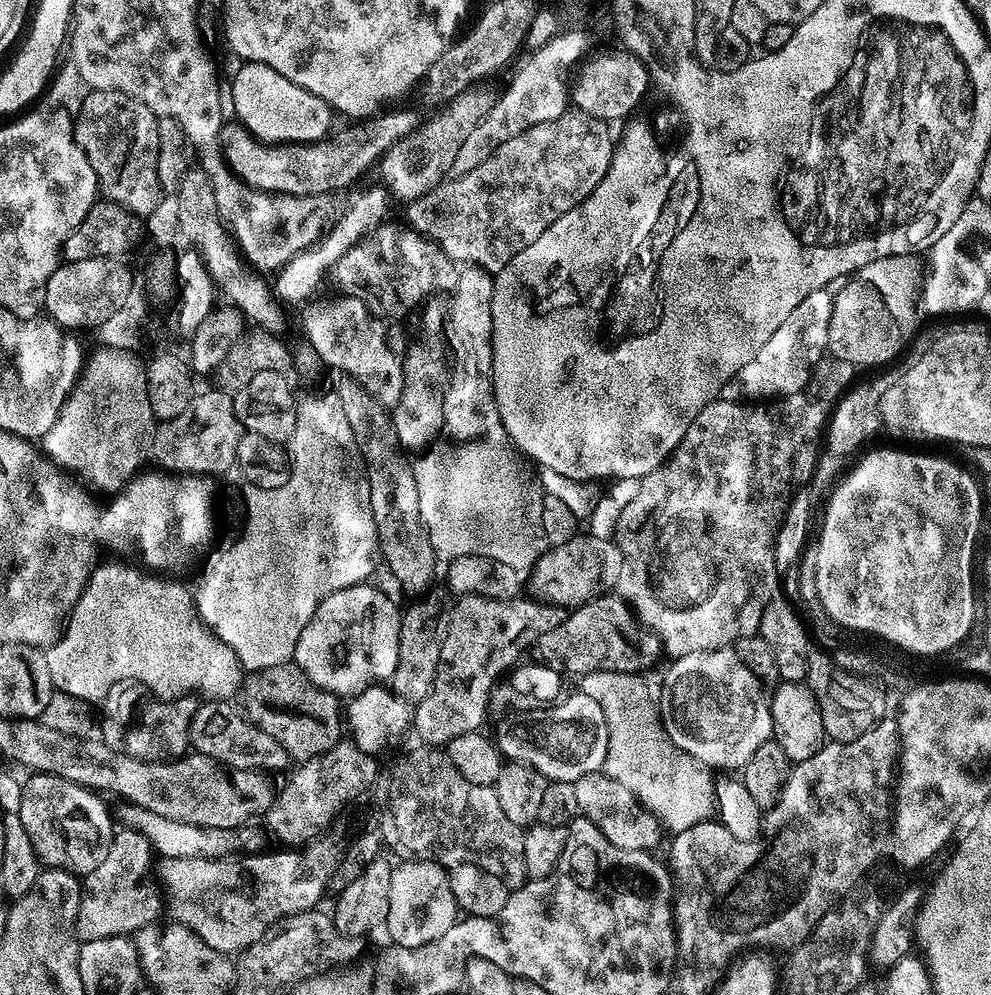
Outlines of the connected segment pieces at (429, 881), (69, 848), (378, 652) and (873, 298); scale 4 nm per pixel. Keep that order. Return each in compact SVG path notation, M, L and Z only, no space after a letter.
M409 860L395 865L391 874L390 904L384 931L395 947L416 949L442 938L458 919L458 909L450 890L449 873L432 861Z
M32 774L27 778L19 792L18 811L41 865L61 868L77 878L98 870L106 862L106 854L110 854L114 835L108 808L100 801L103 799L88 788L57 776Z
M371 583L355 584L330 594L316 608L314 618L306 626L296 647L294 663L306 674L311 684L325 688L337 698L353 698L372 685L391 681L398 666L398 634L401 609L384 592L371 588Z
M852 278L835 289L834 314L830 314L828 339L828 352L831 355L846 358L846 362L861 369L872 368L875 364L888 364L902 352L900 334L902 327L890 315L890 310L886 310L886 302L882 302L882 294L878 294L874 286L865 280Z

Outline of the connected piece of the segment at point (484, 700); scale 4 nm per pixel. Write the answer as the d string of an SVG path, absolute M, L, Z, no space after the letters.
M461 596L451 605L450 615L448 618L448 629L444 635L442 642L442 658L438 658L438 674L434 674L434 686L428 691L426 699L419 701L414 708L414 732L420 735L421 745L424 746L446 746L454 738L458 738L460 734L470 734L477 730L483 729L485 726L484 719L488 716L488 699L492 700L494 689L498 681L505 674L512 672L525 659L524 651L531 649L538 642L538 638L542 638L542 634L546 634L546 630L554 630L554 626L558 626L564 620L565 609L552 603L541 602L535 598L517 598L515 600L491 600L485 596Z

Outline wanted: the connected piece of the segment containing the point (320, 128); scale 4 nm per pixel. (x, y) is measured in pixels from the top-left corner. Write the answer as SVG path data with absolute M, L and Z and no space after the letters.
M244 62L239 67L232 80L235 119L260 143L267 146L314 144L333 131L334 113L322 98L302 90L302 86L290 82L290 78L282 78L282 74L270 70L270 66Z

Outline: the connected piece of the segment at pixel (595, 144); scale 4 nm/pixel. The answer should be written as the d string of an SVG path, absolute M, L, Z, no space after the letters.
M579 110L563 112L550 122L538 122L530 130L502 142L486 162L478 162L474 170L445 179L434 190L407 205L407 227L437 244L457 266L480 268L495 274L502 271L526 246L538 242L562 214L574 210L602 182L612 161L614 136L607 123Z

